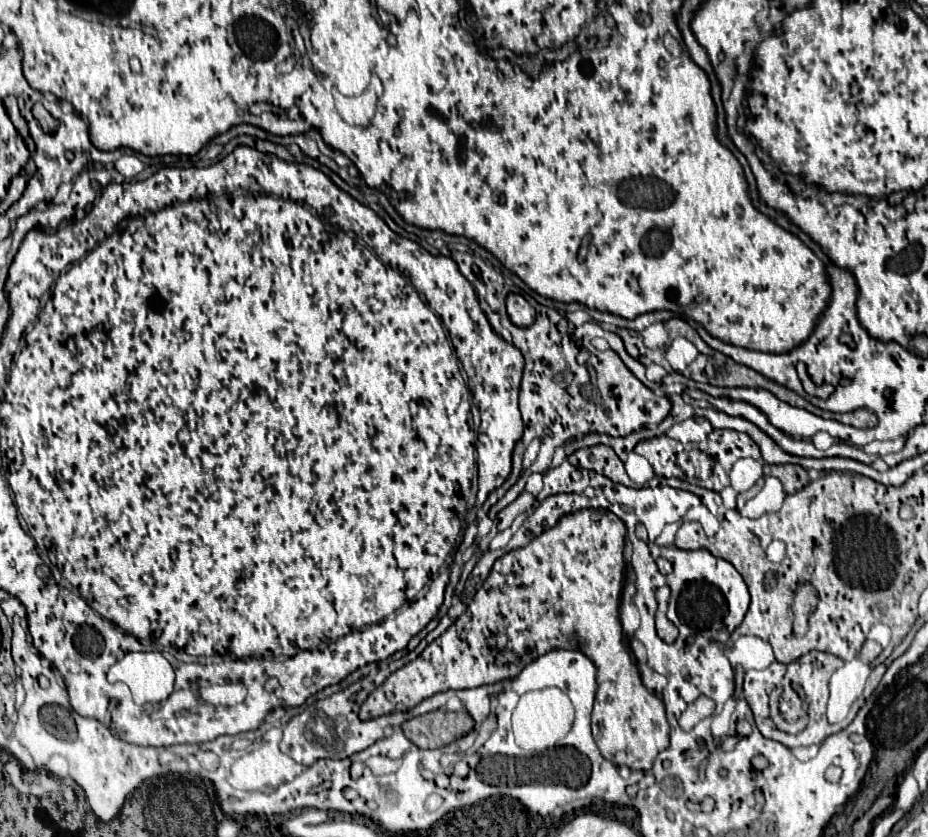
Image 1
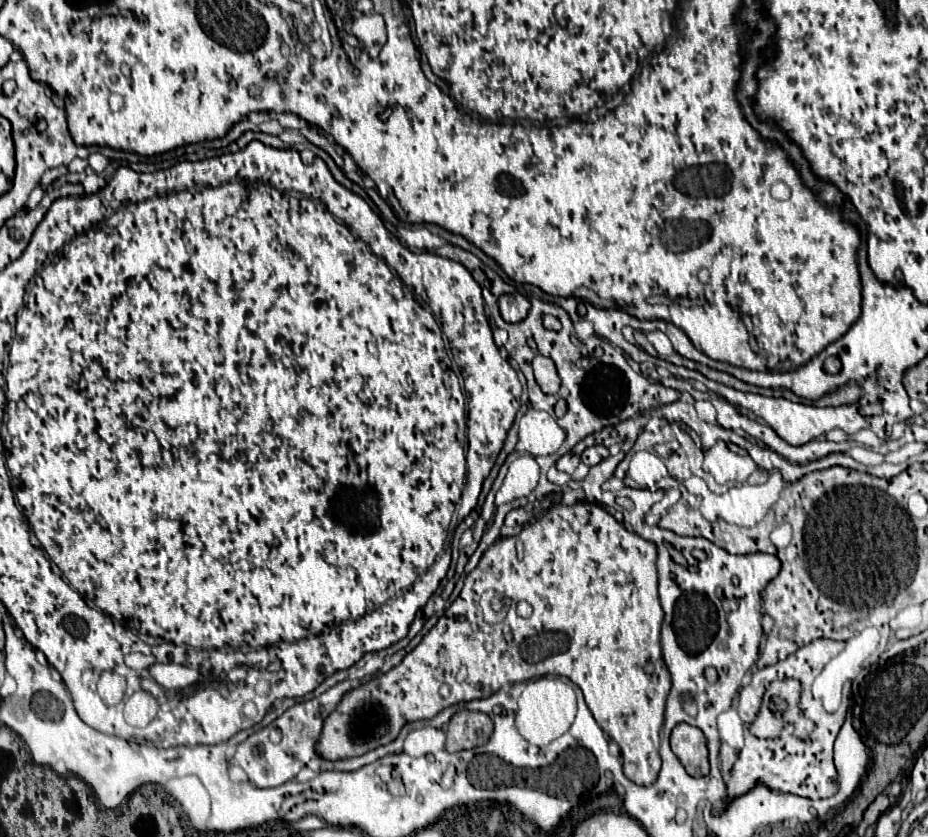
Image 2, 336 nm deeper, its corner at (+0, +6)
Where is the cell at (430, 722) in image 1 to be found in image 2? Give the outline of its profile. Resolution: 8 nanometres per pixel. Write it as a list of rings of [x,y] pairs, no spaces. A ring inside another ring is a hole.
[[[458,711],[446,731],[446,751],[456,753],[462,749],[480,747],[490,739],[494,723],[488,715],[476,711]]]

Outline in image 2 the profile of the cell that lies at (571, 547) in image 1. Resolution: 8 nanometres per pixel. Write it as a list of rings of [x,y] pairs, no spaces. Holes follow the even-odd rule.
[[[552,503],[544,517],[522,527],[518,535],[500,537],[484,551],[476,569],[468,573],[458,599],[400,665],[360,683],[340,699],[328,719],[324,719],[324,733],[320,733],[316,753],[334,761],[358,757],[384,743],[392,743],[406,723],[432,719],[450,705],[490,697],[506,683],[512,685],[544,675],[562,675],[582,689],[596,723],[620,745],[624,775],[636,785],[652,785],[660,771],[658,735],[664,723],[664,703],[670,691],[670,673],[662,659],[660,645],[662,619],[664,611],[660,609],[658,599],[656,545],[626,531],[622,523],[594,503]],[[516,541],[528,541],[528,551],[522,561],[516,555]],[[488,589],[496,589],[512,599],[506,619],[496,625],[482,619],[482,609],[478,605],[480,595]],[[518,601],[528,601],[532,605],[532,615],[528,619],[516,615]],[[380,709],[386,713],[382,725]]]

